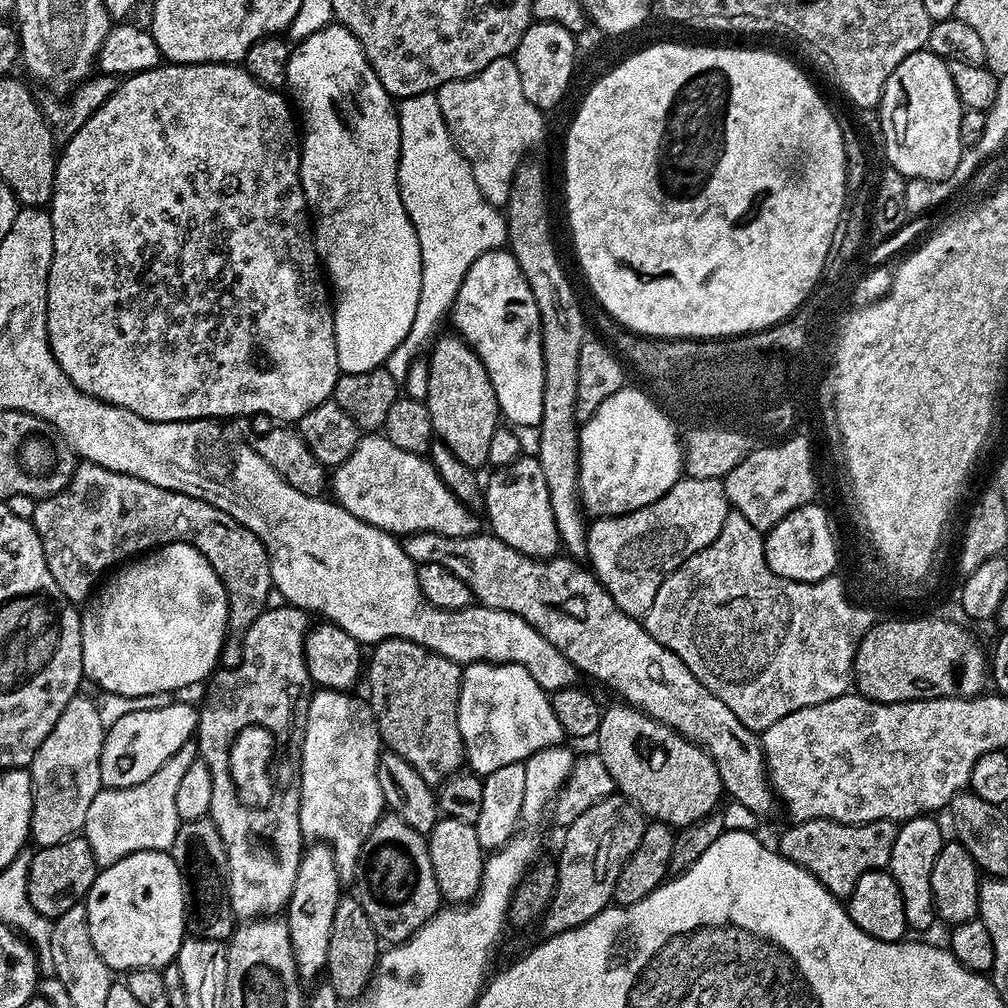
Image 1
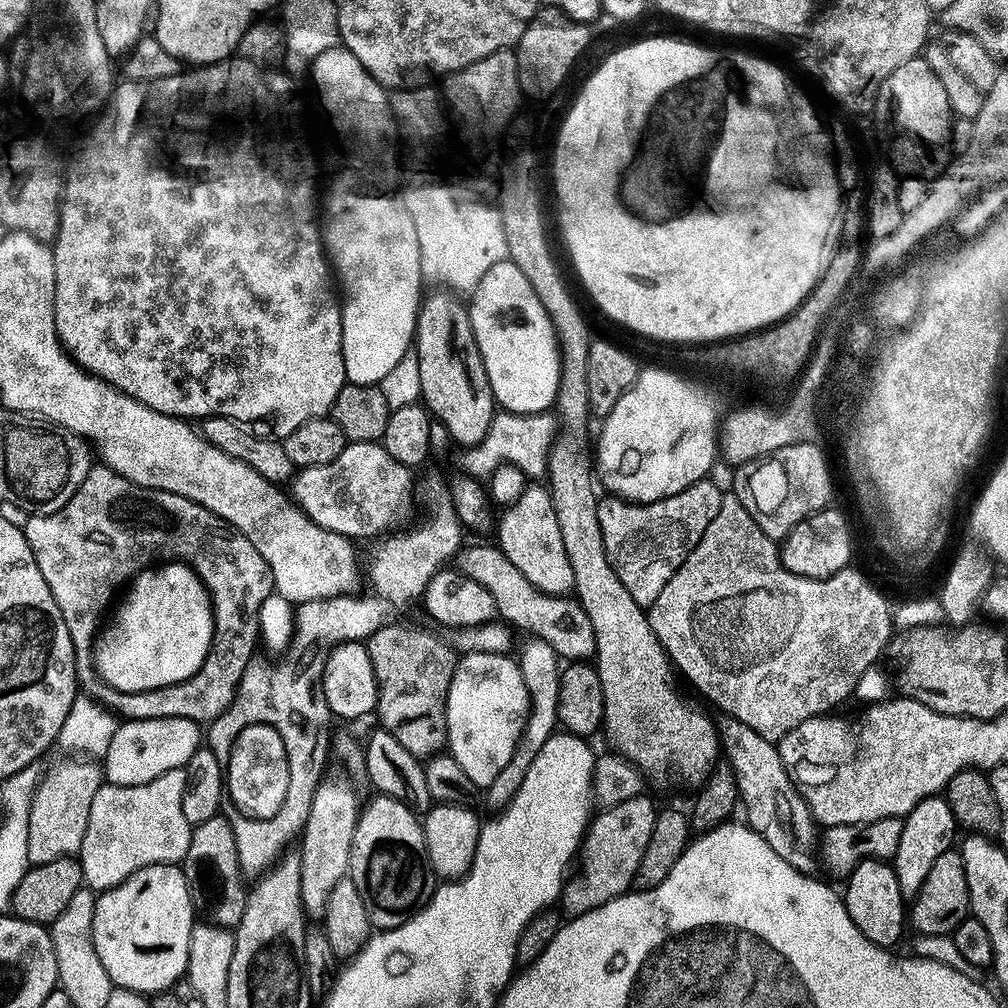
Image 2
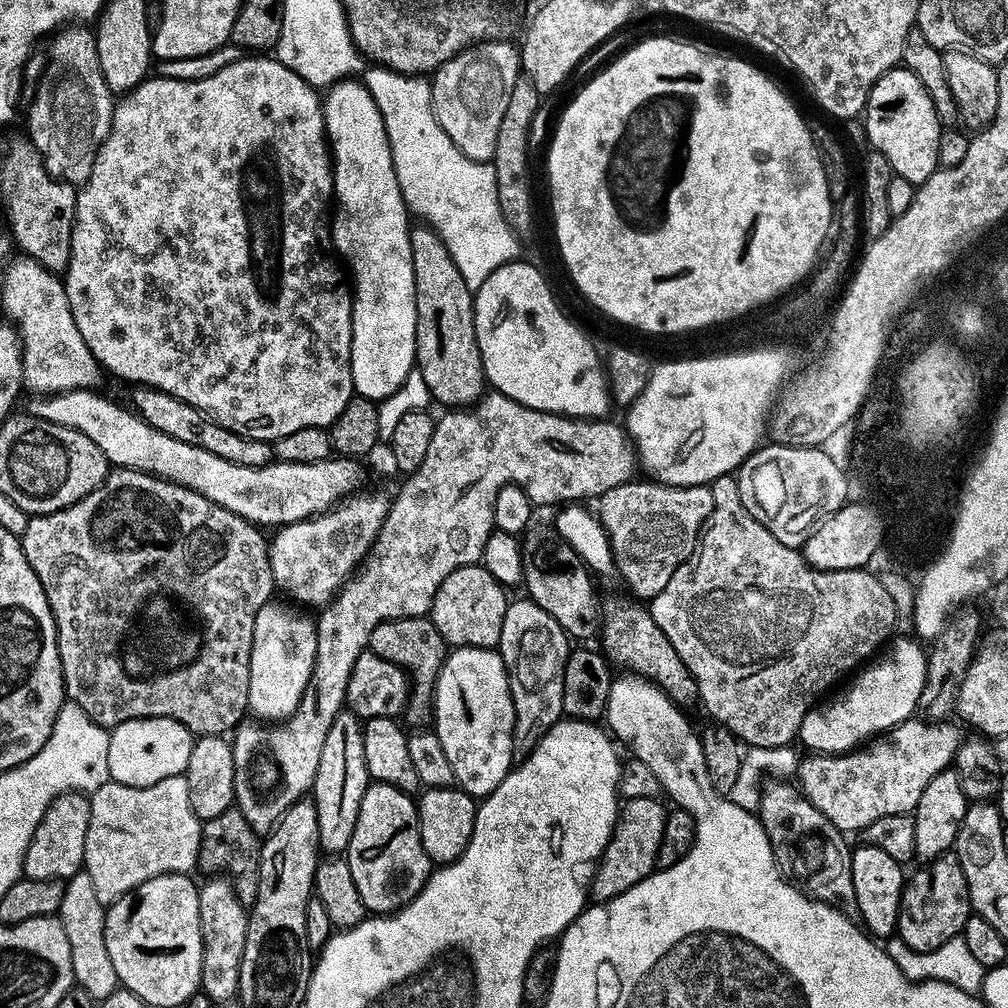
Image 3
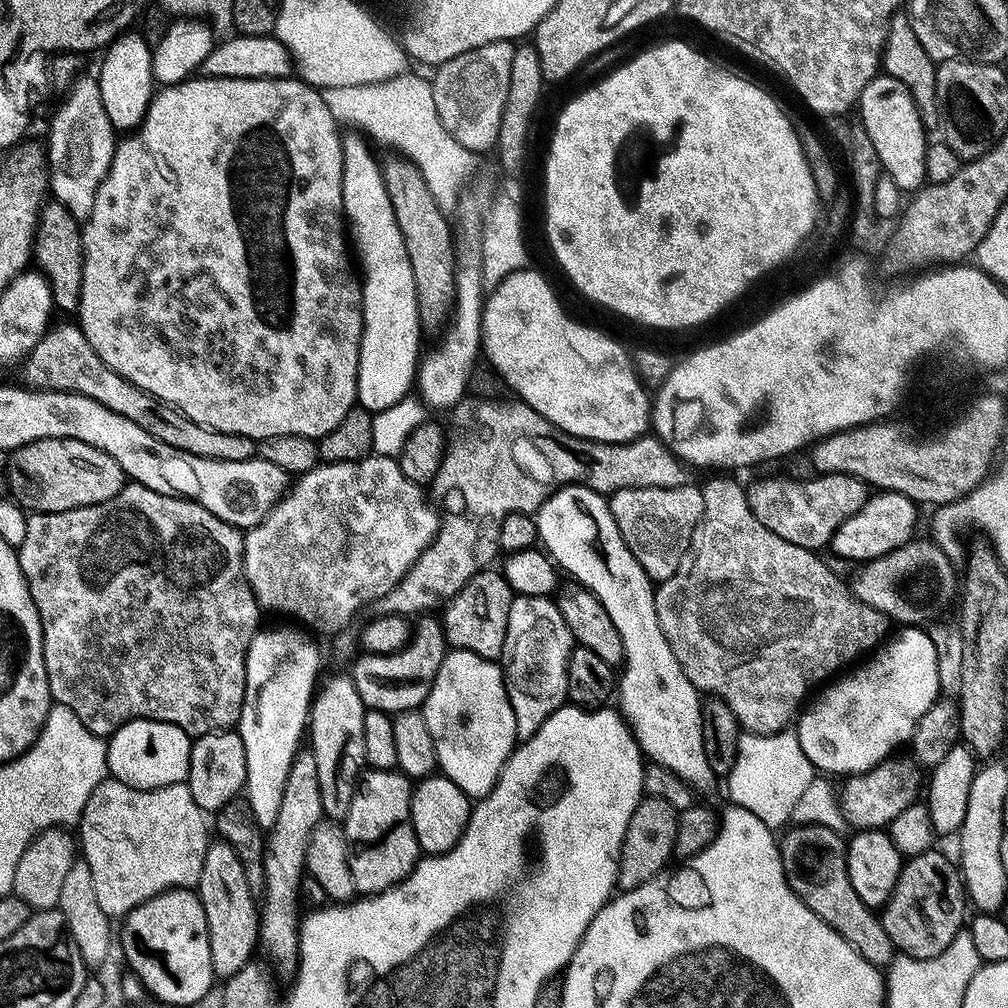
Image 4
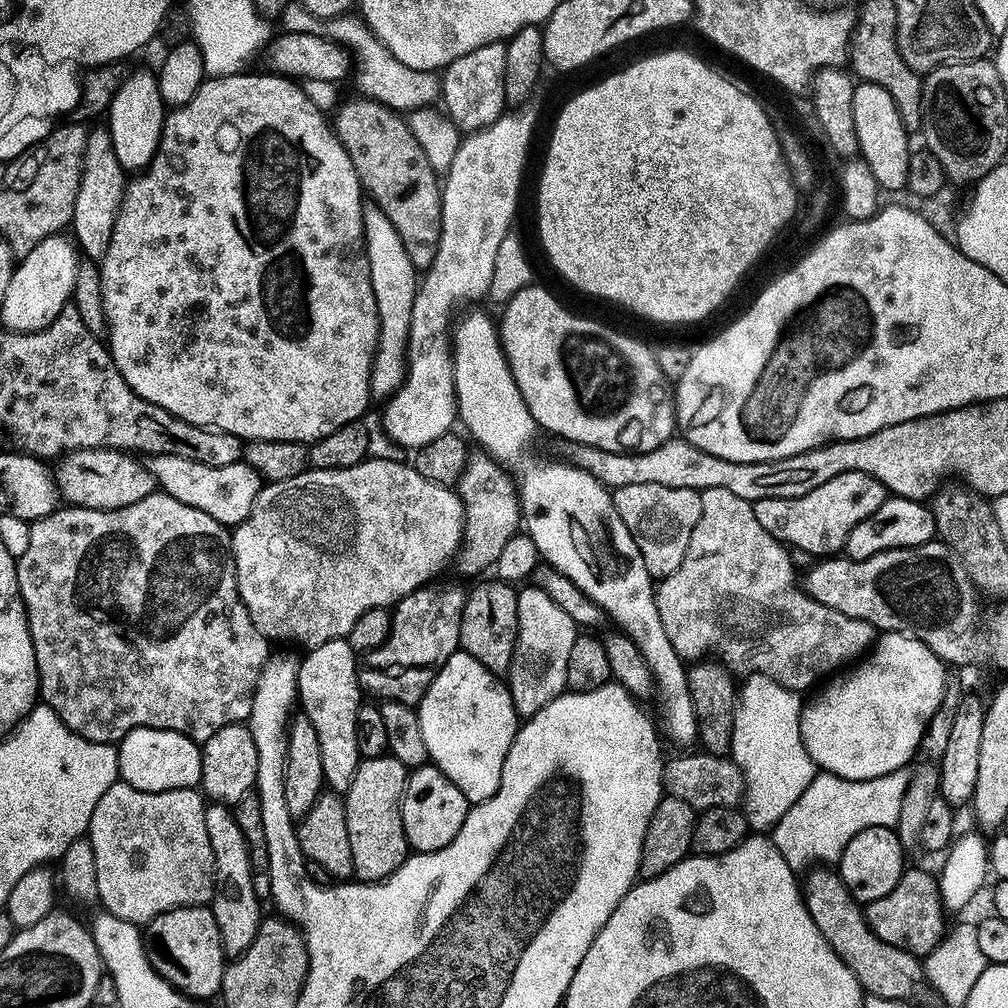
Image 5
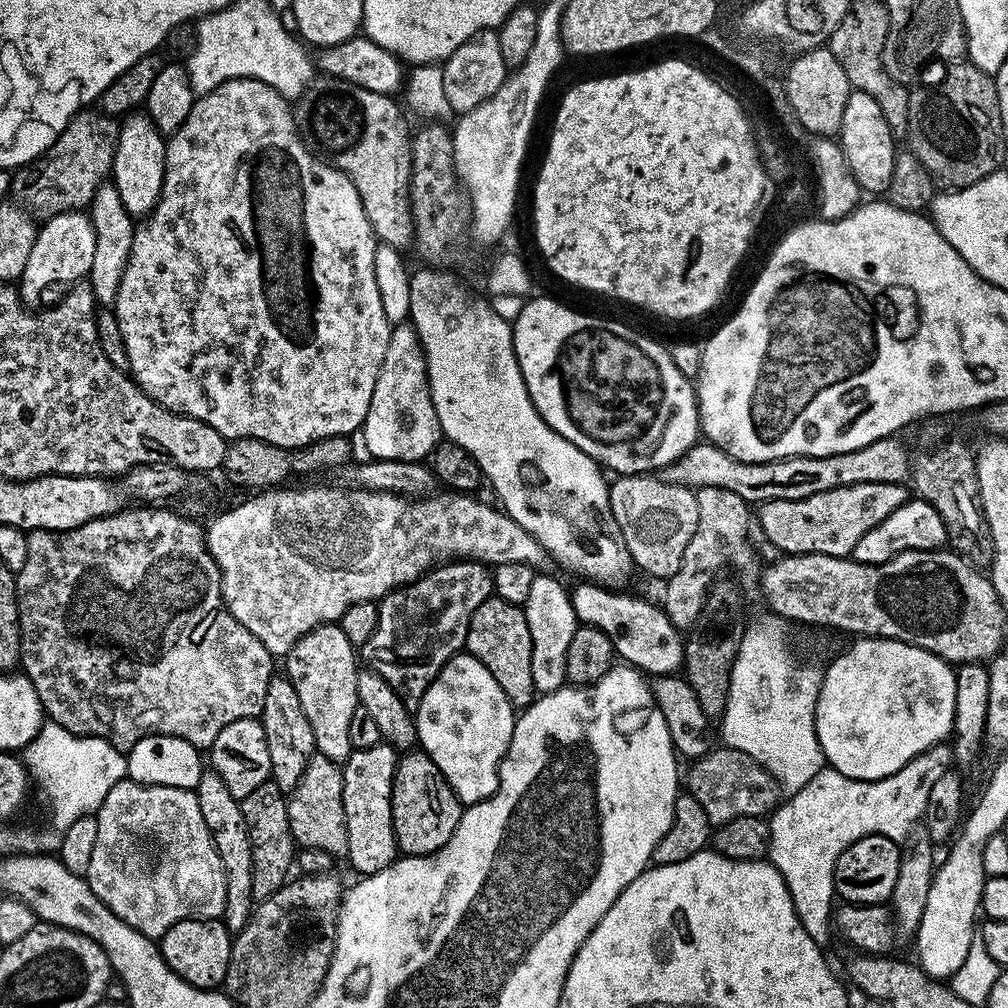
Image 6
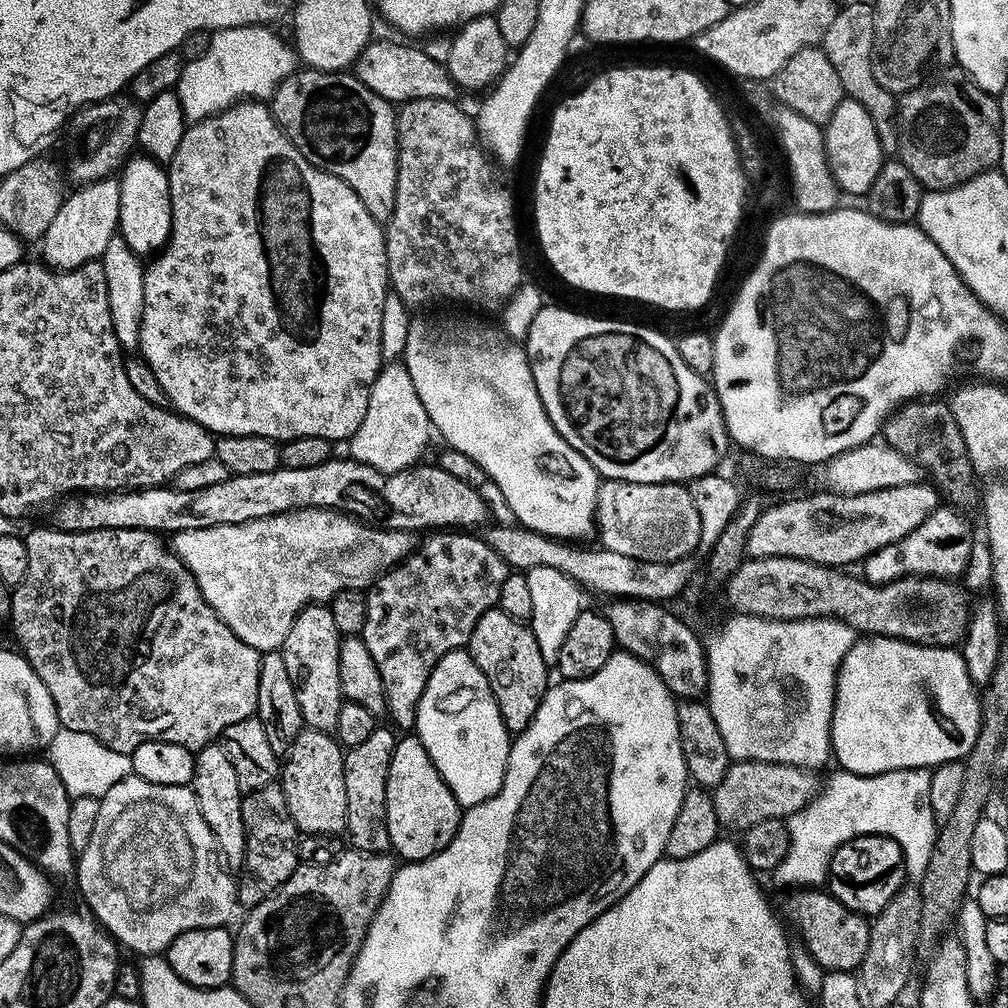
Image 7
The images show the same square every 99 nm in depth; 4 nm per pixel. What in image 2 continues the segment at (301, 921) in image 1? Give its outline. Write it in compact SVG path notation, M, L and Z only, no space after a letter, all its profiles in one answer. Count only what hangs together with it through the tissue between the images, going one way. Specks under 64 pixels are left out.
M325 775L313 796L308 820L302 831L302 844L298 849L302 866L302 906L309 917L323 917L330 892L338 882L348 876L350 846L354 842L356 817L361 807L356 804L356 792L349 777Z

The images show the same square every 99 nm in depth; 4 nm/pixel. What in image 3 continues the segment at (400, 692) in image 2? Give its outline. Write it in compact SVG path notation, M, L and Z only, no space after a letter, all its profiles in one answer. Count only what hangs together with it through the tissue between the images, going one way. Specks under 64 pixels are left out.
M411 616L382 622L378 626L374 626L374 634L370 634L367 651L404 669L410 681L406 717L408 716L409 722L413 724L411 727L420 730L431 725L434 720L436 679L442 670L446 655L446 645L442 634L438 634L431 619L428 616Z

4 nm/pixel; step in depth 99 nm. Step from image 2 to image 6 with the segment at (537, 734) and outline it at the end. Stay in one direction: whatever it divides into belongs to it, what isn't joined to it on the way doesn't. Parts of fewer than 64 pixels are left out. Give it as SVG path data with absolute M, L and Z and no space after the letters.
M538 574L530 585L530 598L522 605L526 614L526 622L530 626L530 638L534 655L530 671L534 677L537 693L557 692L566 684L566 650L570 646L570 638L574 638L578 621L574 614L574 606L569 589L564 588L560 580L548 574Z

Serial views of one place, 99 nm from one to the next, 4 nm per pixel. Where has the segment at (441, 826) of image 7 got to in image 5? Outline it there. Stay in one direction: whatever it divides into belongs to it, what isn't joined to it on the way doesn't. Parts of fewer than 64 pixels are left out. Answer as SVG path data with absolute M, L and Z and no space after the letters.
M429 762L421 768L411 769L400 799L402 830L406 830L409 849L413 853L437 852L454 842L458 830L462 830L462 822L466 822L469 807L462 790L458 790L435 764Z

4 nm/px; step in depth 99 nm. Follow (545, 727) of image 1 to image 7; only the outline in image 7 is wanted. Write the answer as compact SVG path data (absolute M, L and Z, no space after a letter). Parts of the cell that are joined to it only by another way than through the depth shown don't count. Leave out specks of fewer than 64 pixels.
M467 650L447 652L438 666L434 666L418 702L414 732L422 746L426 746L426 754L430 754L438 774L450 786L461 809L473 808L498 794L508 765L510 733L502 722L486 674L478 670Z

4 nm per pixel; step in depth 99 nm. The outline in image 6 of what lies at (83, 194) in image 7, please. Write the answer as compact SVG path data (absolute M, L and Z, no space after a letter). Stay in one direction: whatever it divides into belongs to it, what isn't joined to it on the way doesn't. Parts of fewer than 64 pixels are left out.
M80 210L63 212L57 216L49 216L37 231L34 250L30 250L30 258L26 258L26 270L18 281L20 299L25 305L36 304L44 296L44 291L51 284L71 286L83 281L94 262L94 226L91 215Z

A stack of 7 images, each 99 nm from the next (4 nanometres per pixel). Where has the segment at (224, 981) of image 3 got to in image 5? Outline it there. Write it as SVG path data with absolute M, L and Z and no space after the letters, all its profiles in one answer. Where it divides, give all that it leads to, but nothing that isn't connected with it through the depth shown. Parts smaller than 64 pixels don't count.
M209 803L204 809L206 818L206 834L210 834L210 846L214 854L216 882L212 890L210 907L214 914L214 922L218 922L218 934L224 947L225 957L240 956L254 942L254 934L258 934L258 926L262 919L260 913L261 897L257 896L252 881L252 859L248 853L248 843L238 830L233 809L226 804Z

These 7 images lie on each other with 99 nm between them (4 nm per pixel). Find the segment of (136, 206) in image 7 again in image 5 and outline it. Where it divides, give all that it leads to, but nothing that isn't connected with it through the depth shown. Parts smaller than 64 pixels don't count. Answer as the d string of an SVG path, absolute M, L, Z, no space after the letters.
M144 68L138 69L137 72L129 71L118 86L106 113L107 143L110 145L110 151L118 154L118 162L128 174L145 171L160 145L166 105L158 90L156 77L155 71L147 72Z

